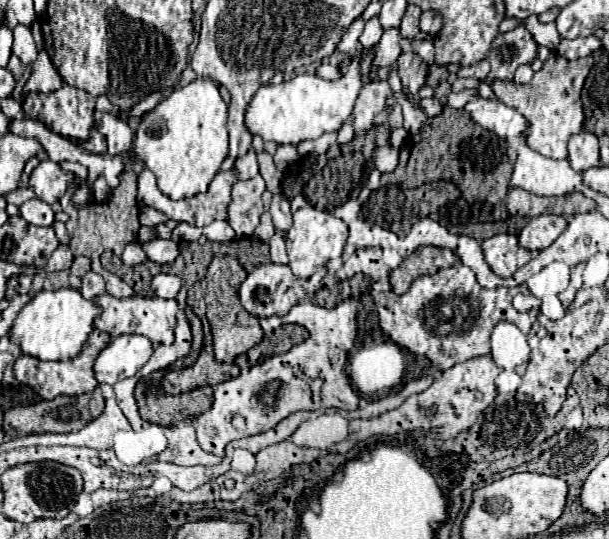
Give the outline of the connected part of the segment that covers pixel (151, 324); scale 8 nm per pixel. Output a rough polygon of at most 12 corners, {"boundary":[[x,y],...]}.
{"boundary":[[105,293],[95,327],[171,345],[175,299],[117,299]]}

